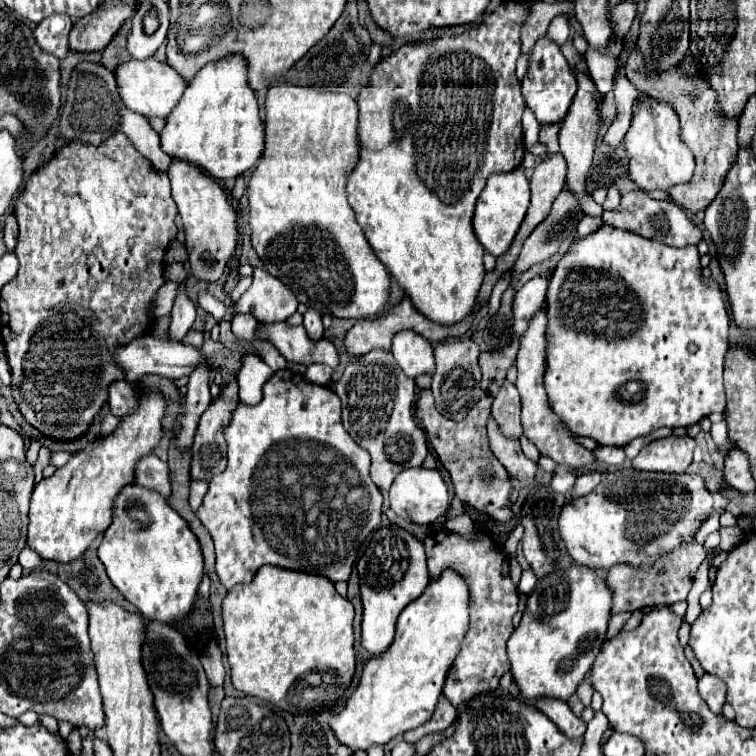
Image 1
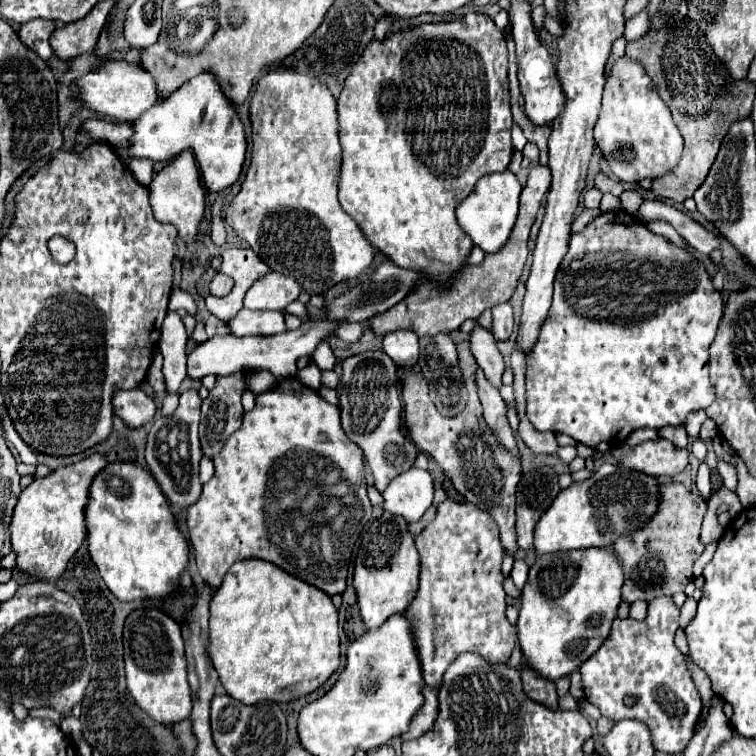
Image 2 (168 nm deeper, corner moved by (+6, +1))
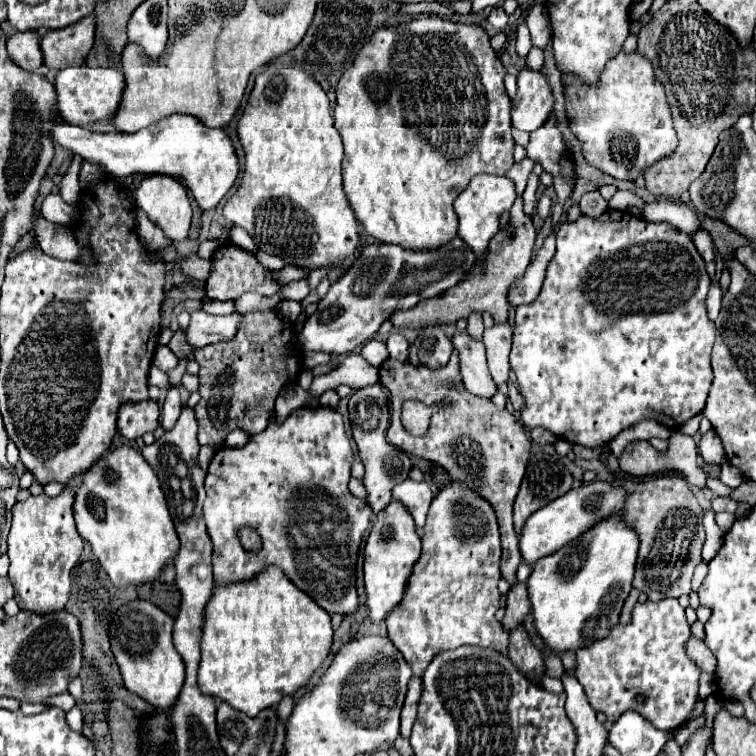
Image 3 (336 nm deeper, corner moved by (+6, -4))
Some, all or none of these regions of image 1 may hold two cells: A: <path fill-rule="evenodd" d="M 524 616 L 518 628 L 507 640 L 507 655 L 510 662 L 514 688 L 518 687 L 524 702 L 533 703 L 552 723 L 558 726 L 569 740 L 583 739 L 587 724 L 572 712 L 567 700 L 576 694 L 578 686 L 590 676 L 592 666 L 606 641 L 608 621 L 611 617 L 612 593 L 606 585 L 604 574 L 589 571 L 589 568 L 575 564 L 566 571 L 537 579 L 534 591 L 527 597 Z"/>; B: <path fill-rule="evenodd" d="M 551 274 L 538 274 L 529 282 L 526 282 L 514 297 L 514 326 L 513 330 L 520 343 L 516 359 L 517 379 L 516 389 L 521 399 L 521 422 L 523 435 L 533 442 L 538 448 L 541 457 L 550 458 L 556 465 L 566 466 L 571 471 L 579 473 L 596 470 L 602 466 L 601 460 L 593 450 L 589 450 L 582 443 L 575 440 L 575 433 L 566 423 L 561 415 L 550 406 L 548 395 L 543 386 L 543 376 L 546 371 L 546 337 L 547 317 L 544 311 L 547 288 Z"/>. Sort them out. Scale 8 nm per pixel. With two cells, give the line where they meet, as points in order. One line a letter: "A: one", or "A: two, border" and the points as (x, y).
A: two, border (566, 702), (561, 699), (540, 698), (533, 703)
B: two, border (543, 310), (529, 322), (526, 331), (517, 338)

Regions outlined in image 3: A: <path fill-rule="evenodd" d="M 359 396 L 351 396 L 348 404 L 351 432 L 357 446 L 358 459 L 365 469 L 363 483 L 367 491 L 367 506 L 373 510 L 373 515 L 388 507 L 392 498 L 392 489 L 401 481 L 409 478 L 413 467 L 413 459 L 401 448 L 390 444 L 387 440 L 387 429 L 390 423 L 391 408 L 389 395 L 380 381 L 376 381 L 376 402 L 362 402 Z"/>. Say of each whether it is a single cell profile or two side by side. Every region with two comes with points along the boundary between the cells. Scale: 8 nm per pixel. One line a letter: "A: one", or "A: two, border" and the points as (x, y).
A: one

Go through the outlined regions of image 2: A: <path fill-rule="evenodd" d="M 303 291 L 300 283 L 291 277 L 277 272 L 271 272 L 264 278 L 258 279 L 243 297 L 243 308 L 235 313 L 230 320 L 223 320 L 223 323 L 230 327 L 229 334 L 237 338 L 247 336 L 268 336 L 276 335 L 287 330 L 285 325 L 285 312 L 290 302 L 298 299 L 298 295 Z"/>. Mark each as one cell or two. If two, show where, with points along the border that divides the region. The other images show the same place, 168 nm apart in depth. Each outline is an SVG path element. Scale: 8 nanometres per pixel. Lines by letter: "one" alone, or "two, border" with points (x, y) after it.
A: two, border (243, 308), (275, 309), (283, 312)

